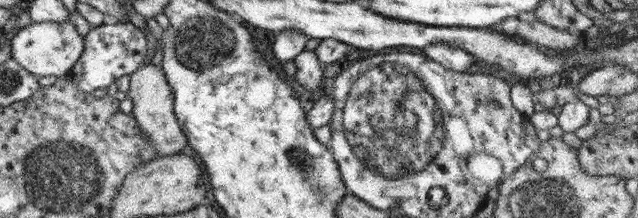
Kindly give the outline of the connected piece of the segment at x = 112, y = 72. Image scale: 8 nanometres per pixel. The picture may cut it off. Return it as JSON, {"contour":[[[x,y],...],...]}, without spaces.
{"contour":[[[129,21],[90,28],[83,37],[83,53],[80,53],[68,76],[83,92],[92,93],[95,89],[109,87],[119,77],[130,75],[140,67],[146,53],[146,42],[142,30],[134,27]]]}

